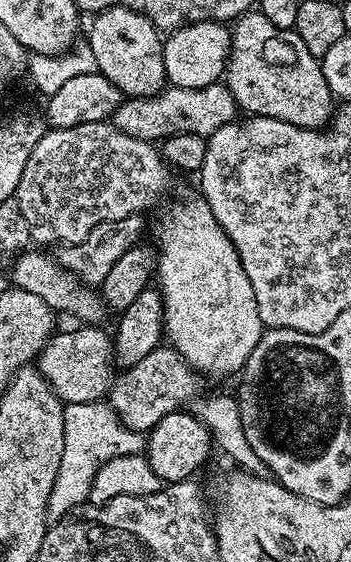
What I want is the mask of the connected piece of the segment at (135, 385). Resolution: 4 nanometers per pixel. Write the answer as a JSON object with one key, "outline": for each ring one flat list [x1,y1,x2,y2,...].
{"outline":[[164,344,146,354,142,361,125,369,120,375,109,389,108,403,124,426,141,434,151,431,166,414,183,409,199,393,197,390,200,378,196,370,189,367,171,346]]}

